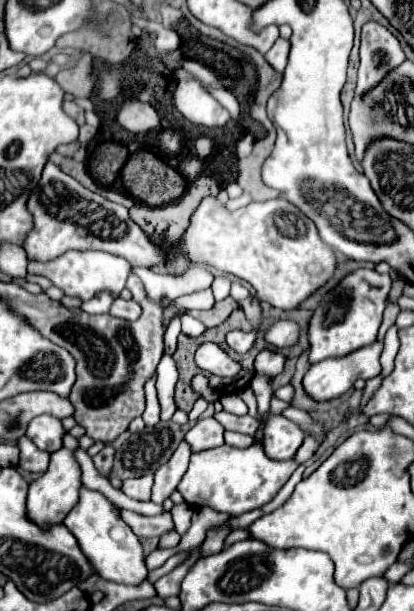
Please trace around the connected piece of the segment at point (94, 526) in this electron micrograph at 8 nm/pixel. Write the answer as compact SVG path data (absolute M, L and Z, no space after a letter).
M82 486L80 500L66 514L64 526L74 534L82 554L86 554L86 560L100 578L118 584L138 584L148 576L138 536L134 536L130 526L126 526L122 518L118 518L118 510L114 510L114 504L104 494Z

